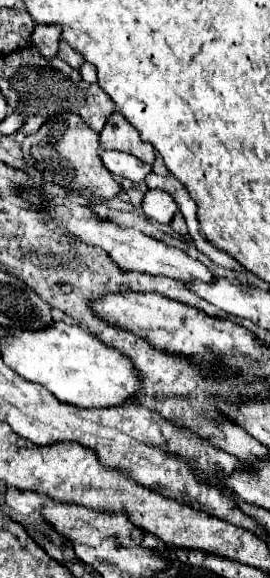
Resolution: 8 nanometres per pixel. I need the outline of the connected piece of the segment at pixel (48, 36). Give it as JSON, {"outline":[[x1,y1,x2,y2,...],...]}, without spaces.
{"outline":[[45,24,45,26,35,26,31,42,39,48,39,52,45,58,51,58,57,54,57,46,59,46,59,38,61,38,61,26,59,24]]}

